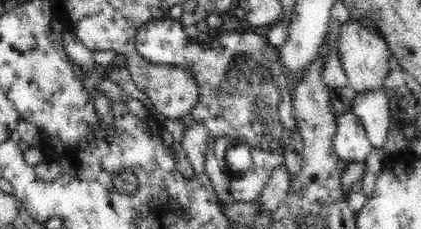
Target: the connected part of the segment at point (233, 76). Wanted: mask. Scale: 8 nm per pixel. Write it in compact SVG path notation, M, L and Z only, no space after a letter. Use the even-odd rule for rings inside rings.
M169 16L148 21L139 28L136 35L137 52L148 62L162 68L175 69L183 67L193 72L199 84L197 105L183 117L171 119L157 113L146 93L136 87L130 71L126 67L115 67L108 70L108 79L116 83L126 93L125 97L139 99L148 109L148 115L159 119L162 129L172 135L173 155L176 168L185 178L194 176L194 169L185 156L183 133L185 129L200 121L208 129L208 140L205 152L205 172L218 195L221 203L247 203L256 201L262 194L265 184L275 167L284 165L284 155L289 147L293 133L298 131L294 115L294 89L289 84L289 74L282 63L279 48L269 45L265 36L255 32L232 32L227 43L213 45L211 42L192 43L192 38L185 32L181 20ZM221 137L230 137L250 145L253 158L248 172L236 174L228 172L219 164L215 156L215 141Z

